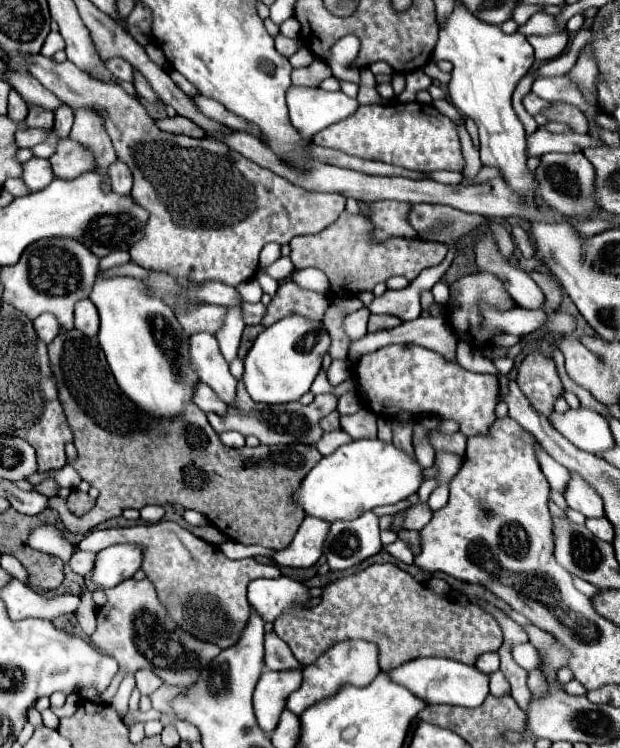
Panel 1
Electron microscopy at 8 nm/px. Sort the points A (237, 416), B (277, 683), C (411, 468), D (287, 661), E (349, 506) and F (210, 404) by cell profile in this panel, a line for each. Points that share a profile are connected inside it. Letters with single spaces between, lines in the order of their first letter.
A
B
C E
D
F

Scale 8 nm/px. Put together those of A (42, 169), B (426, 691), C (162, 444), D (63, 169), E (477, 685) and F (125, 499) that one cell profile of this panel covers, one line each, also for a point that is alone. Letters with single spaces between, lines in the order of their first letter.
A
B E
C F
D

